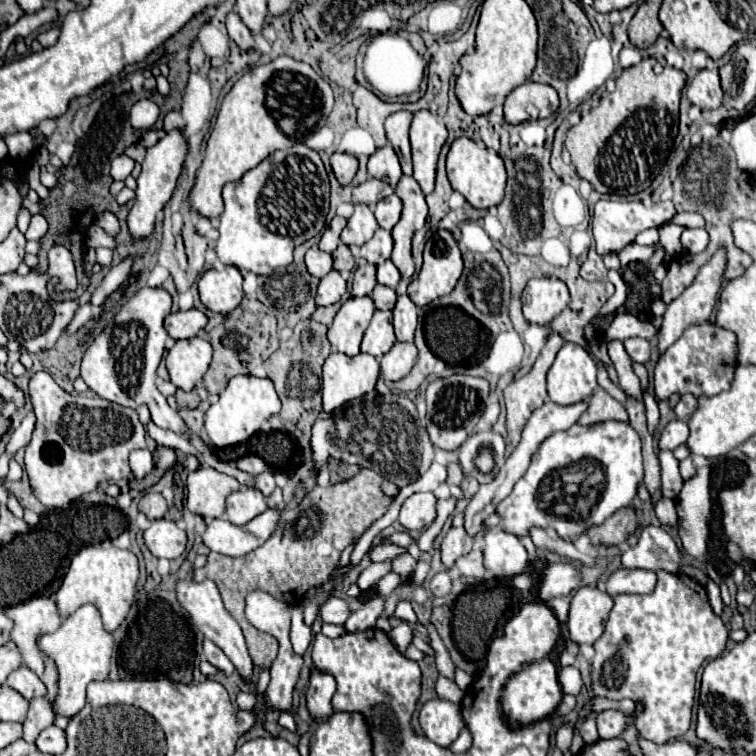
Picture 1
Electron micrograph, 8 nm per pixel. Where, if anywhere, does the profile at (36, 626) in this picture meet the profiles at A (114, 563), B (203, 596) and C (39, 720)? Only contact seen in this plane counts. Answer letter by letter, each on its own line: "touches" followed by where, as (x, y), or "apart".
A: touches (58, 608)
B: apart
C: touches (49, 701)

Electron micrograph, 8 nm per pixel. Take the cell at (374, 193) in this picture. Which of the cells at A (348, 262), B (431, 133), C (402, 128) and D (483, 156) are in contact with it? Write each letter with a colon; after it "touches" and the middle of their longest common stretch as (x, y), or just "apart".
A: apart
B: apart
C: apart
D: apart

